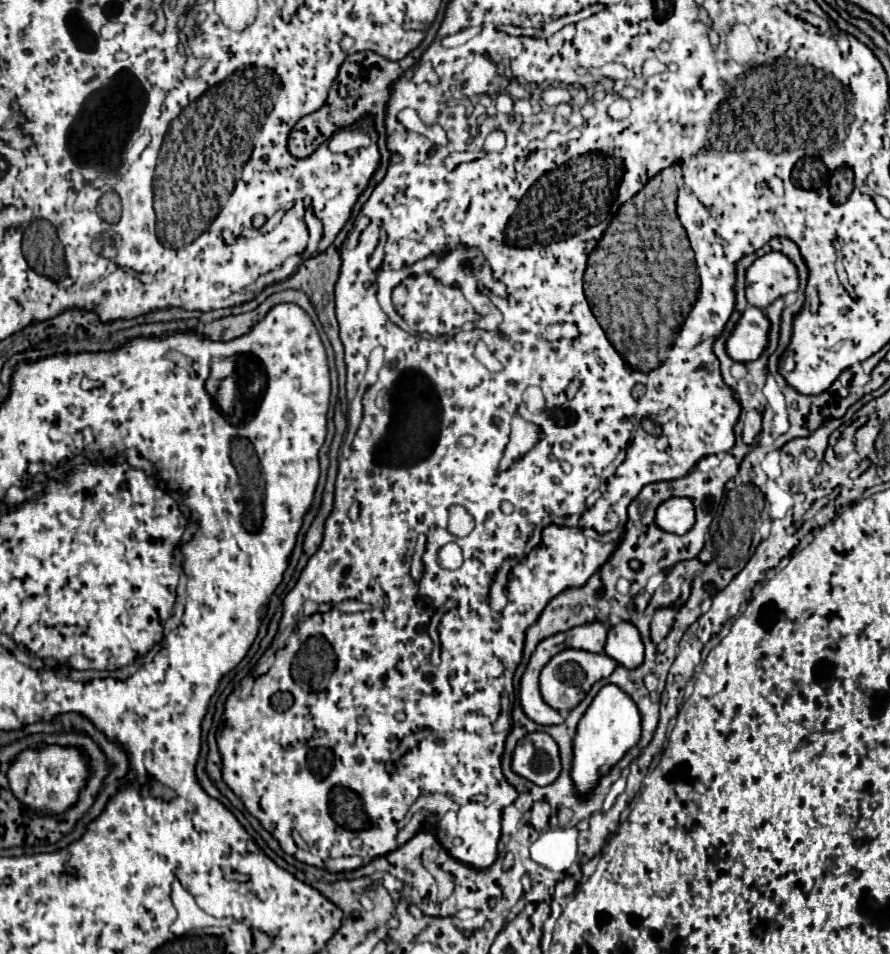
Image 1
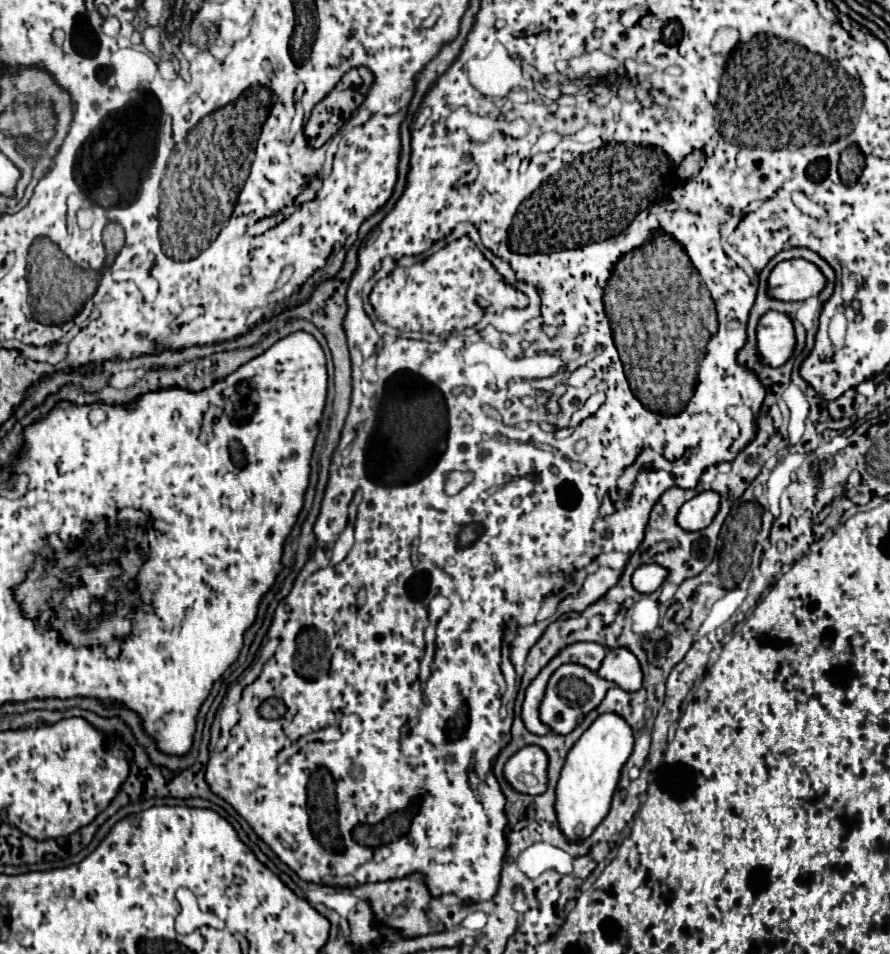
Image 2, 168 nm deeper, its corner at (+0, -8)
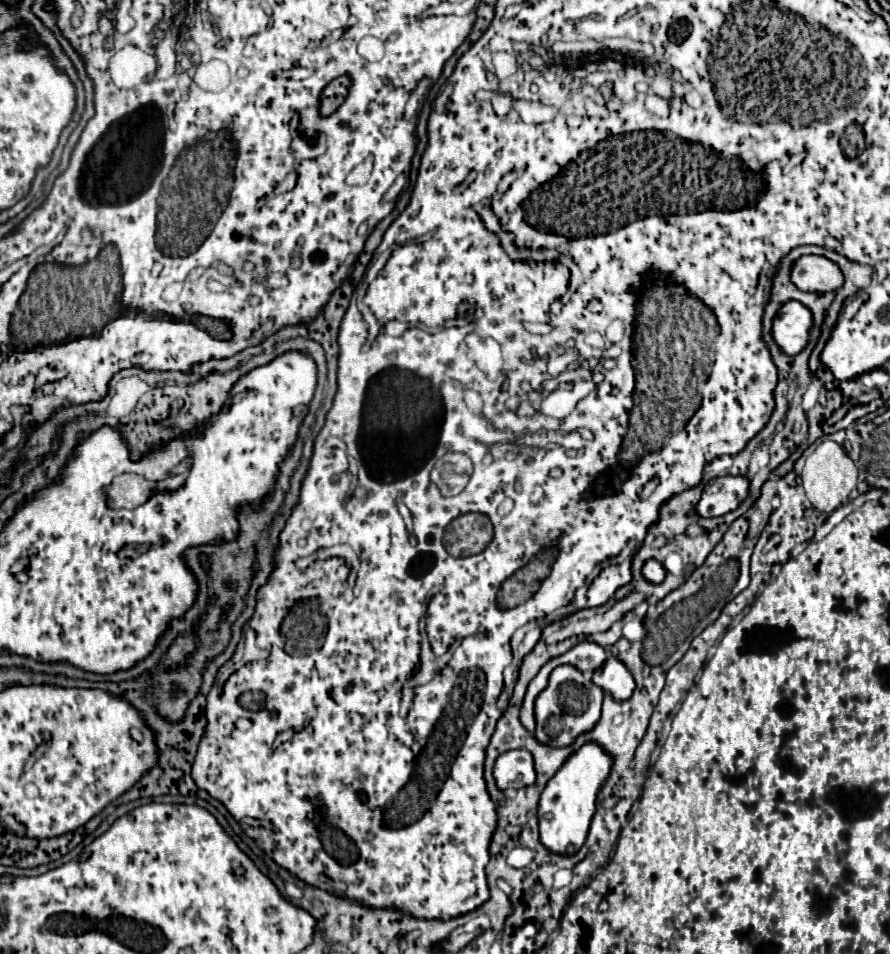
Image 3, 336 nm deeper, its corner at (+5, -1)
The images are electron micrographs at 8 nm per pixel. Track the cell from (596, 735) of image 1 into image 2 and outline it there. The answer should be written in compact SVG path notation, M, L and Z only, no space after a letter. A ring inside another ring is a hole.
M615 712L601 714L573 744L561 770L555 800L559 828L569 840L587 838L607 816L611 796L619 782L619 772L625 760L631 756L631 752L633 752L633 728L629 728L627 720L623 716L617 716Z

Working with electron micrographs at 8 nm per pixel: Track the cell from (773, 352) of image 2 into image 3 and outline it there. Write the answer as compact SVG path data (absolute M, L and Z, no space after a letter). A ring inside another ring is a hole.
M788 301L774 319L772 335L786 355L798 355L810 339L814 317L800 301Z

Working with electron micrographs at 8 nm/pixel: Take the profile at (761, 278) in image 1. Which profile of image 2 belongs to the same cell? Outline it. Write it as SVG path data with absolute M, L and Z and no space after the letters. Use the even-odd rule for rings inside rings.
M807 260L779 262L767 278L767 296L773 300L807 300L817 296L825 286L819 268Z

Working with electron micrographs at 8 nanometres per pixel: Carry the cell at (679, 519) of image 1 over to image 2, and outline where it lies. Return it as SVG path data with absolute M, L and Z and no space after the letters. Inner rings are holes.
M701 492L679 508L677 524L685 532L697 532L711 524L717 510L719 510L719 496L715 492Z

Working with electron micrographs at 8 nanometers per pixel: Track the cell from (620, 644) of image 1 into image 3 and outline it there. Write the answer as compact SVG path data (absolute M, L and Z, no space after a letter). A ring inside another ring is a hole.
M616 657L606 659L606 663L594 671L592 681L604 691L610 693L616 701L626 701L634 693L634 679L632 673L626 669L624 663L620 663Z

